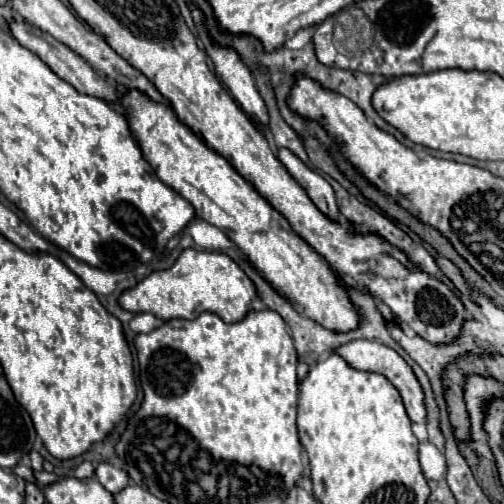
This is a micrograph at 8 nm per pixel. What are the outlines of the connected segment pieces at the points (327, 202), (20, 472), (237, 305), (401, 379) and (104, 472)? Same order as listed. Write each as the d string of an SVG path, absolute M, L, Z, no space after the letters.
M279 148L277 156L283 162L283 166L289 170L289 174L305 188L307 196L315 202L315 206L329 218L339 218L337 216L339 210L335 204L335 192L331 184L325 178L321 178L317 172L313 172L309 166L305 166L291 150Z
M18 464L15 468L12 469L13 473L18 476L23 477L25 480L31 481L37 485L37 487L44 492L44 486L40 484L33 475L33 470L30 466L25 464Z
M187 248L169 270L153 272L133 290L123 292L119 304L129 312L153 312L161 320L193 320L201 312L215 312L225 322L237 322L253 310L253 300L257 298L259 296L257 288L253 288L253 280L233 258L223 252Z
M351 340L349 344L343 344L343 346L335 348L335 352L339 356L343 356L347 360L347 364L351 364L357 370L369 370L369 372L379 372L379 374L387 376L393 382L393 386L401 392L401 398L403 398L403 404L405 404L405 410L407 410L407 416L411 418L411 422L427 424L423 388L421 388L417 376L413 374L411 366L393 348L389 348L389 346L381 344L381 342L375 342L375 340Z
M105 462L95 468L95 476L97 476L97 480L99 480L109 492L113 492L113 494L121 492L123 488L127 488L127 486L131 484L129 474L127 474L123 468L117 468L117 466L105 464Z

